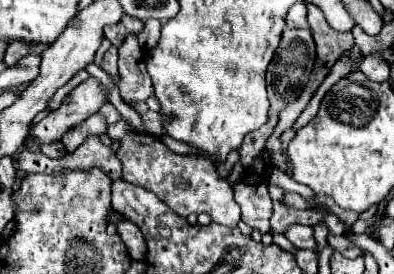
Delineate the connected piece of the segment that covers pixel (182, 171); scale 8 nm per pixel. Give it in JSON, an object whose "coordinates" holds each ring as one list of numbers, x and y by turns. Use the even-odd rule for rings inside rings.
{"coordinates":[[125,119,117,121,115,125,107,125,107,135,111,137,111,141,119,143,117,159,123,165,123,179,147,191,153,191,179,217,189,217,191,213,205,211,215,223,223,225,237,225,237,221,241,219,241,209,237,207,237,201,233,197,233,187,221,179,211,161,191,155,177,155,155,135,137,133]]}

